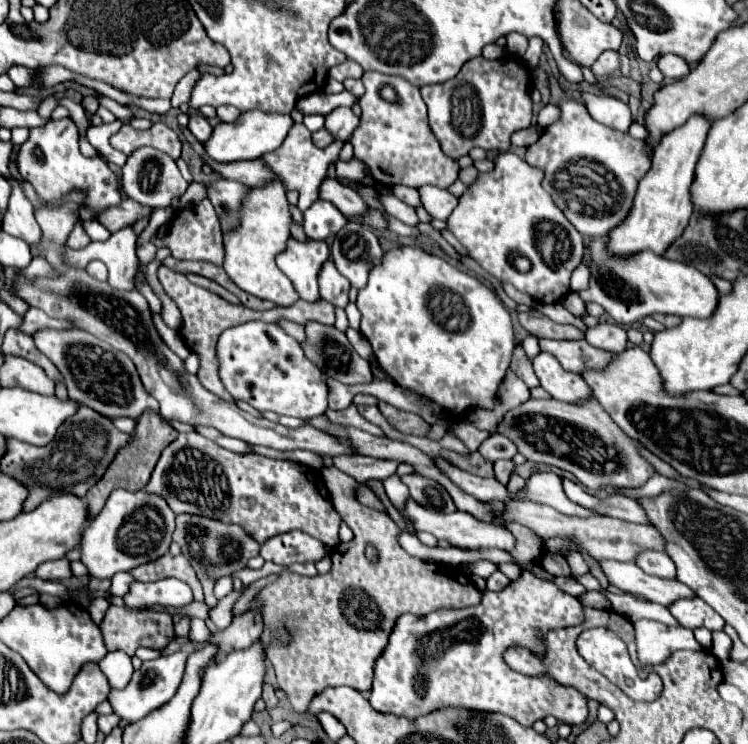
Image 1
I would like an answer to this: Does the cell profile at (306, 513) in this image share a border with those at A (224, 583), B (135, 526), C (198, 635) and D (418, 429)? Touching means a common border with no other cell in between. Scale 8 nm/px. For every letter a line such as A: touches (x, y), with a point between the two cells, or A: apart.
A: apart
B: touches (161, 497)
C: apart
D: apart

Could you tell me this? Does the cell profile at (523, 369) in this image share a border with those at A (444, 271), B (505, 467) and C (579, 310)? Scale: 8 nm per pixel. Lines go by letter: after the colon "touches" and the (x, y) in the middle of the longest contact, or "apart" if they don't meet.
A: touches (511, 355)
B: apart
C: apart

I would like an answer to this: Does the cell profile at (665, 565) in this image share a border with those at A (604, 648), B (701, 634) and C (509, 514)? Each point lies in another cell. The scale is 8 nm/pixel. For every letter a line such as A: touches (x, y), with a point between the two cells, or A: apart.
A: apart
B: apart
C: touches (648, 549)

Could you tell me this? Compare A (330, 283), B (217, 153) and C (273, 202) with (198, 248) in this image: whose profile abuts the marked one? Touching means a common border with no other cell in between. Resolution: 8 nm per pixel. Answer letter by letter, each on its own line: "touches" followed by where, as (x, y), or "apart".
A: apart
B: apart
C: touches (223, 250)

